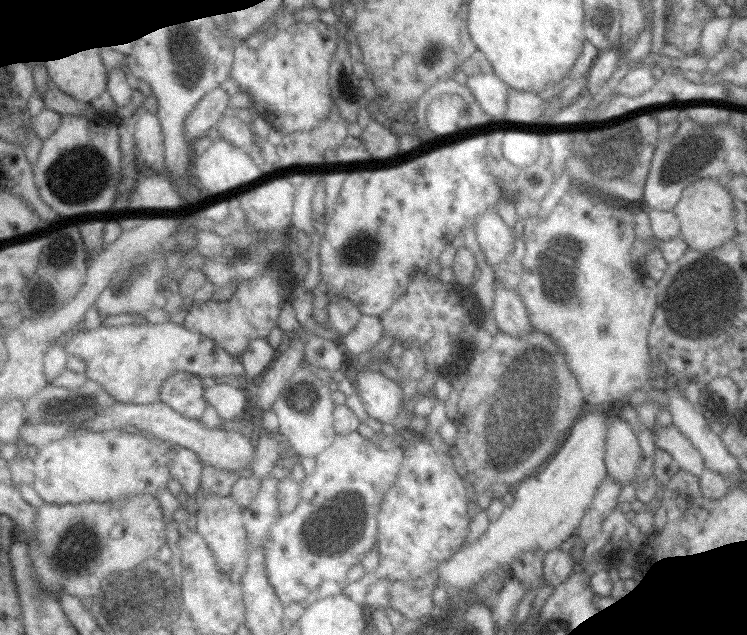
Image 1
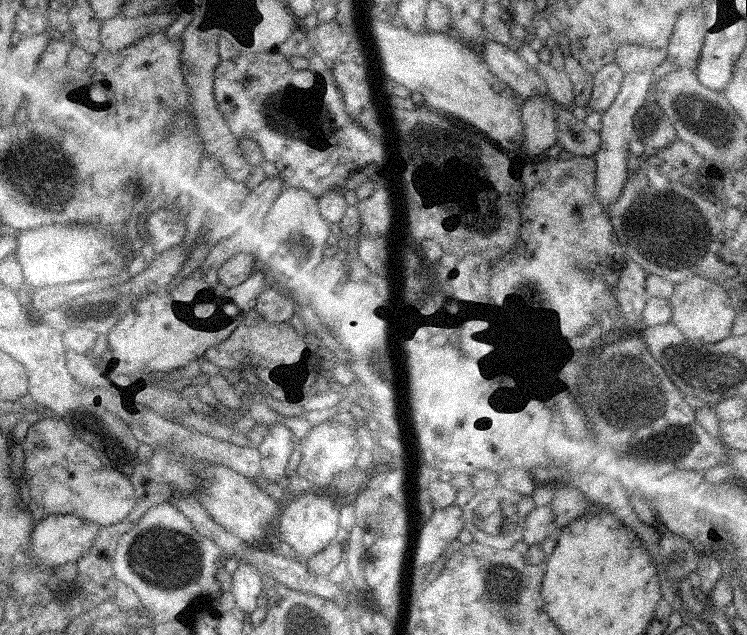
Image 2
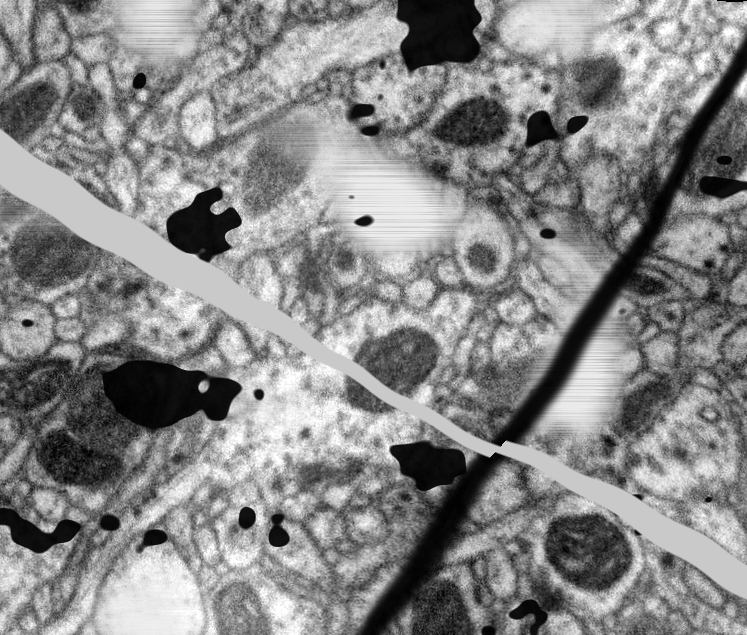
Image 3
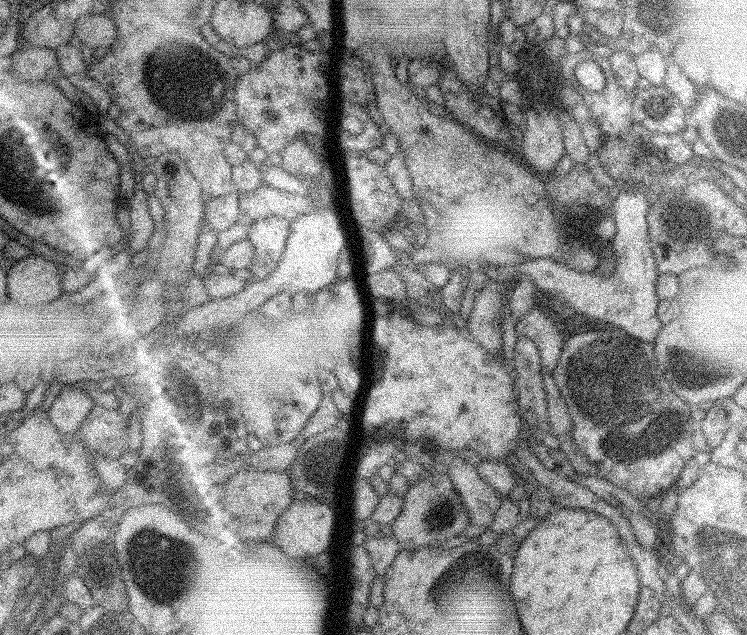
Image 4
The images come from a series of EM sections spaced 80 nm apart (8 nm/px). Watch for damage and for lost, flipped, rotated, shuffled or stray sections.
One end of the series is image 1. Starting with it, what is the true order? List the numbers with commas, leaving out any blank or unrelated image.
1, 2, 3, 4

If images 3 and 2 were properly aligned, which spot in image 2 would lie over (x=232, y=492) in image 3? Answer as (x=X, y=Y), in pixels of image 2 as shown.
(x=506, y=480)

